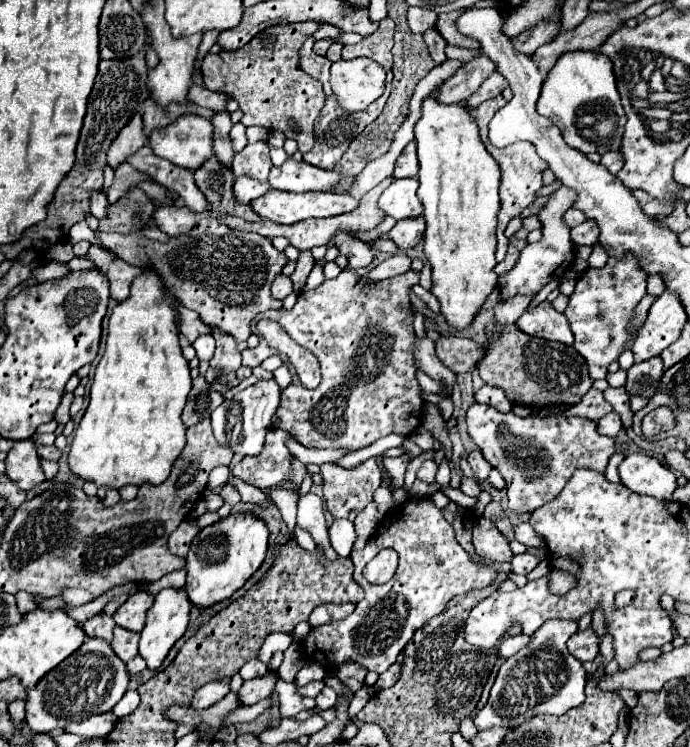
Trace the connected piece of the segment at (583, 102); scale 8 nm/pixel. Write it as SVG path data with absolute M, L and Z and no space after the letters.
M576 50L562 54L554 68L546 74L540 98L536 102L538 114L550 118L562 132L566 144L582 154L618 150L626 124L626 114L616 90L612 60L594 50Z

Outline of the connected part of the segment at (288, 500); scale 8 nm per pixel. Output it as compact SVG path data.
M270 490L270 500L278 506L278 510L284 514L284 522L286 522L286 526L288 526L288 530L290 530L290 540L294 540L296 536L294 536L294 526L296 526L296 522L294 522L294 518L296 518L296 514L294 514L294 502L298 502L298 494L294 492L294 490Z

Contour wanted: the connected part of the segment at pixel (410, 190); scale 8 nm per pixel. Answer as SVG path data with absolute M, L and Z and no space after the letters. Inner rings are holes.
M402 178L394 180L384 194L378 200L378 206L392 216L394 220L404 220L404 218L418 218L422 216L424 208L420 198L416 196L418 190L418 180L416 178Z

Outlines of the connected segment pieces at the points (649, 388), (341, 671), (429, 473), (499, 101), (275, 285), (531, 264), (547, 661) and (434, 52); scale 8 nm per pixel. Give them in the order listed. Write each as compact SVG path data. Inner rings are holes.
M660 356L650 358L646 362L634 364L628 370L628 382L626 382L624 388L630 396L644 396L644 398L650 400L658 390L662 374L664 374L662 358Z
M342 664L336 668L336 676L340 678L342 684L346 684L352 692L358 692L362 686L364 686L364 676L366 676L366 670L358 664Z
M424 460L422 466L420 466L420 470L418 470L418 478L424 480L424 482L428 482L428 484L432 484L436 470L438 470L438 466L432 460Z
M496 96L496 98L490 98L490 100L482 102L478 108L472 110L472 118L474 118L474 122L478 124L480 138L482 138L484 146L486 146L486 126L488 126L488 122L490 122L490 118L494 116L494 112L500 110L504 104L506 104L506 100L504 100L502 96Z
M278 274L278 278L272 282L272 296L278 298L278 300L284 300L292 290L294 290L292 288L292 280L288 276Z
M558 188L548 196L548 202L538 212L538 220L542 224L542 240L538 240L536 244L526 244L524 250L520 252L520 258L518 258L518 264L514 266L514 270L498 278L500 298L510 298L516 294L536 294L550 280L554 280L566 272L566 268L574 260L574 246L570 240L570 226L564 222L564 214L566 214L566 210L570 210L574 206L574 200L576 200L576 192L572 192L568 188Z
M562 618L546 620L530 636L528 646L524 646L518 654L504 660L498 670L496 682L490 690L490 698L486 706L474 716L476 728L478 730L486 730L494 726L514 728L526 718L532 718L536 714L560 716L580 706L584 702L586 670L566 648L566 640L576 630L578 630L578 622L562 620Z
M432 28L428 32L424 32L424 40L426 40L426 46L430 50L430 56L436 64L442 64L446 60L446 54L444 54L444 48L446 48L446 40Z

